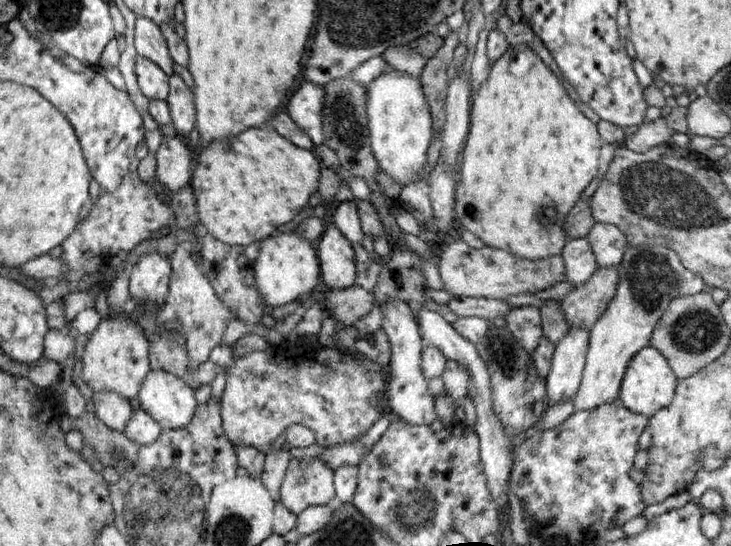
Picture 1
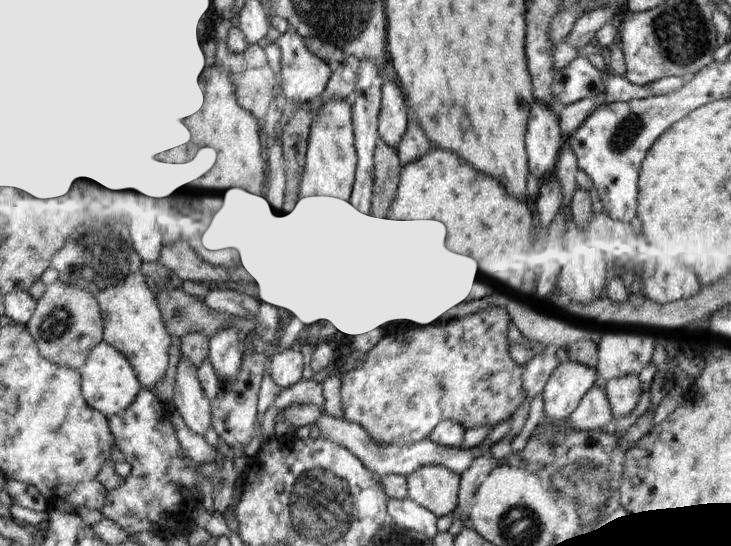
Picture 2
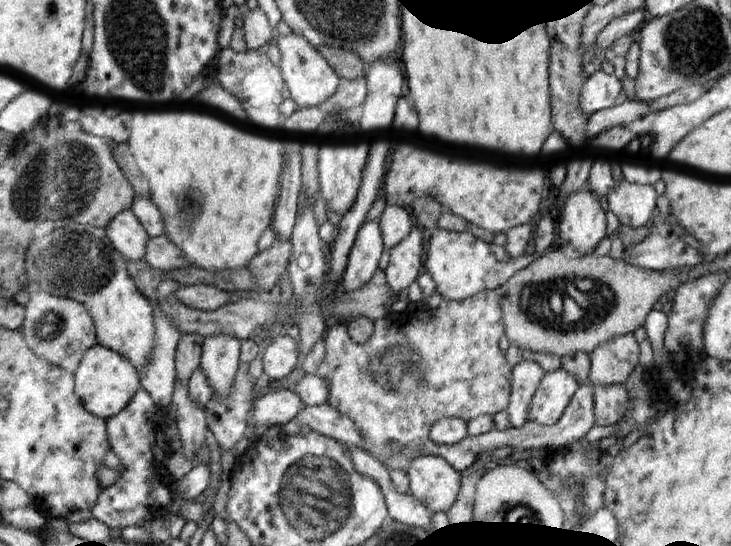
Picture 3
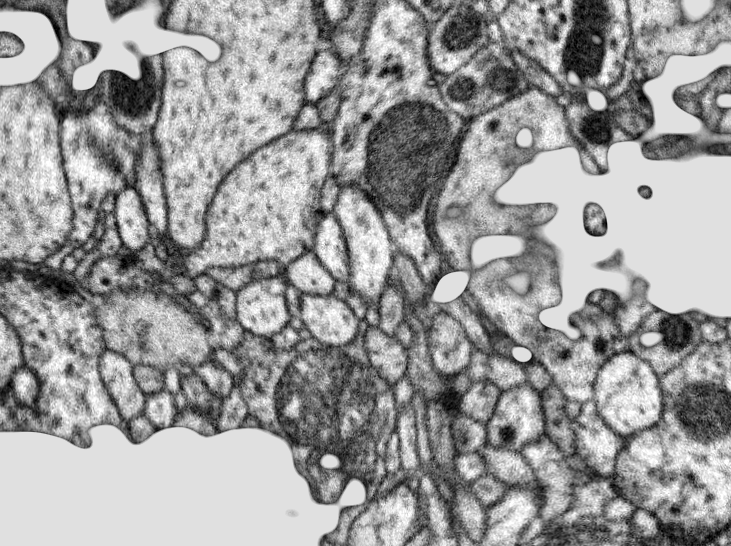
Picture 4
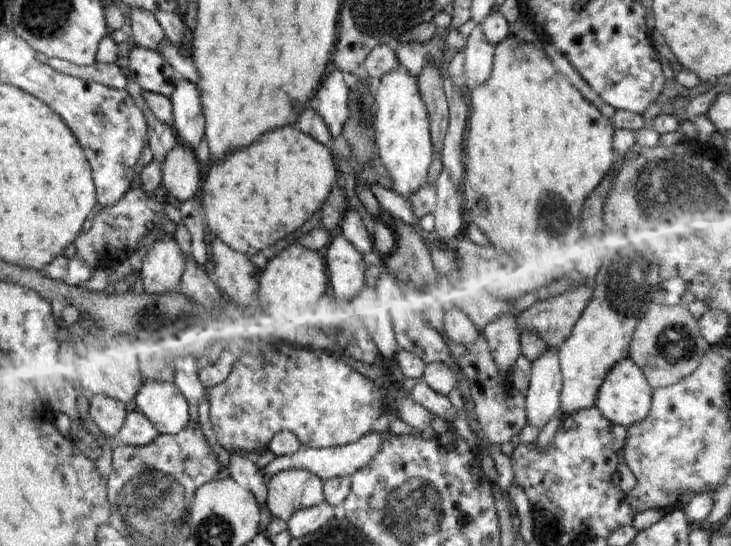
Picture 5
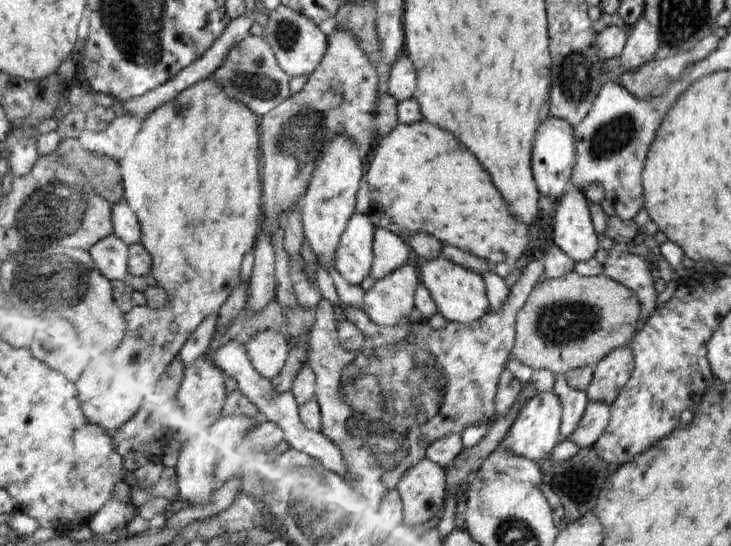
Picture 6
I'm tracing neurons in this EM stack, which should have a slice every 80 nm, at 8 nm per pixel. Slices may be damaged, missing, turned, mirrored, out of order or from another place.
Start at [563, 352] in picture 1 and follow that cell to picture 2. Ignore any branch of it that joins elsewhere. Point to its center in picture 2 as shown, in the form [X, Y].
[194, 407]

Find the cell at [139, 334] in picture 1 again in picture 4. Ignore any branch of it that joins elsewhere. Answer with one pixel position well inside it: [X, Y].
[117, 374]

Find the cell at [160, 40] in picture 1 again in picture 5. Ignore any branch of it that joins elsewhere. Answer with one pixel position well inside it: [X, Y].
[146, 34]

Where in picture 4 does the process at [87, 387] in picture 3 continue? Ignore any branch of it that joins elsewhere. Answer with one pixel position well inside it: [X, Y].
[628, 397]

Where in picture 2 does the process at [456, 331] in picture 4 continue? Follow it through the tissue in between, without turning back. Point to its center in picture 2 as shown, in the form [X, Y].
[286, 370]

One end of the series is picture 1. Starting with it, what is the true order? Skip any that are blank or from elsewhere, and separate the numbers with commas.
1, 5, 2, 3, 6, 4

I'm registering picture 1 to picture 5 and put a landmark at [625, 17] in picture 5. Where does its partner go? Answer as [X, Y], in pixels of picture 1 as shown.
[606, 32]

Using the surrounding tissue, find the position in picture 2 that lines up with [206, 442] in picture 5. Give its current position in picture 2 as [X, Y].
[523, 426]

